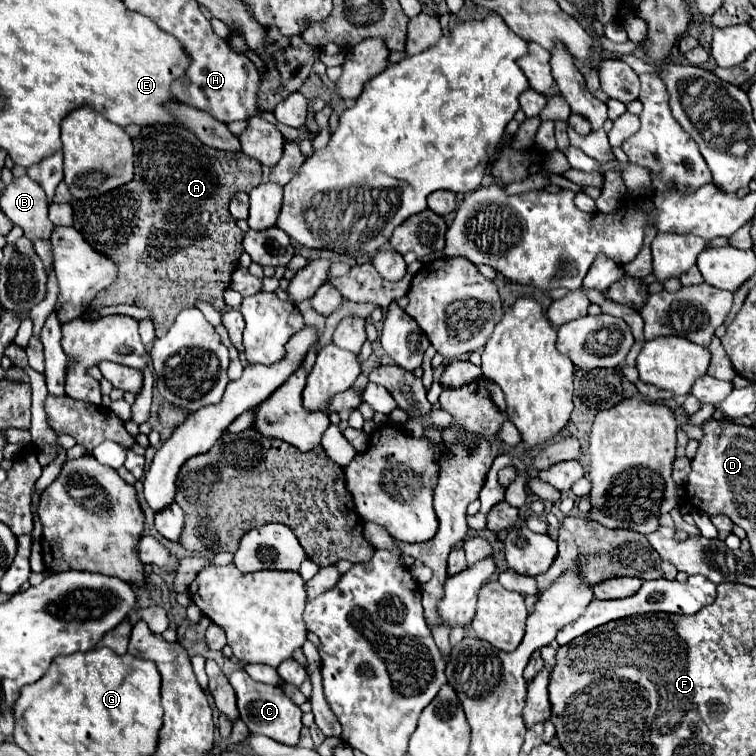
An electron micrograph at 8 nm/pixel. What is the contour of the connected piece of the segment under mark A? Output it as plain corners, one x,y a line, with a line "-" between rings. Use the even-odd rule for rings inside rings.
145,125
141,127
139,137
133,139
133,145
135,177
129,183
101,197
77,199
73,203
73,227
97,253
111,259
119,269
117,279
93,299
83,319
99,319
99,309
103,307
121,303
139,305
153,311
155,333
165,335
175,321
175,315
185,307
193,307
197,299
213,303
217,311
227,309
223,293
231,285
231,273
239,265
239,255
243,251
243,231
229,213
229,201
237,191
249,193
257,187
263,173
257,159
249,159
241,151
215,151
203,145
191,131
177,125

